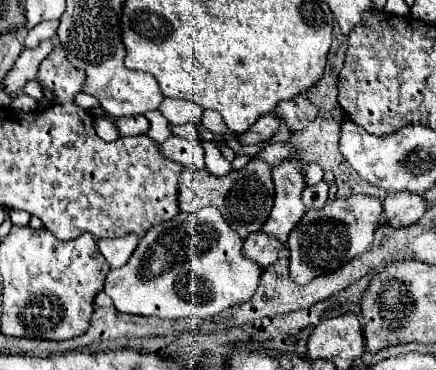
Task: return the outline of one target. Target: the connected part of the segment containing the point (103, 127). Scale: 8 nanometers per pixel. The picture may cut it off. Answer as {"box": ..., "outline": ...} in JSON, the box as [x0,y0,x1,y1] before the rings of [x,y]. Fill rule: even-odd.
{"box":[94,117,120,141],"outline":[[[104,117],[94,119],[94,129],[96,129],[98,137],[102,137],[104,141],[116,141],[120,137],[116,125],[110,119],[104,119]]]}

